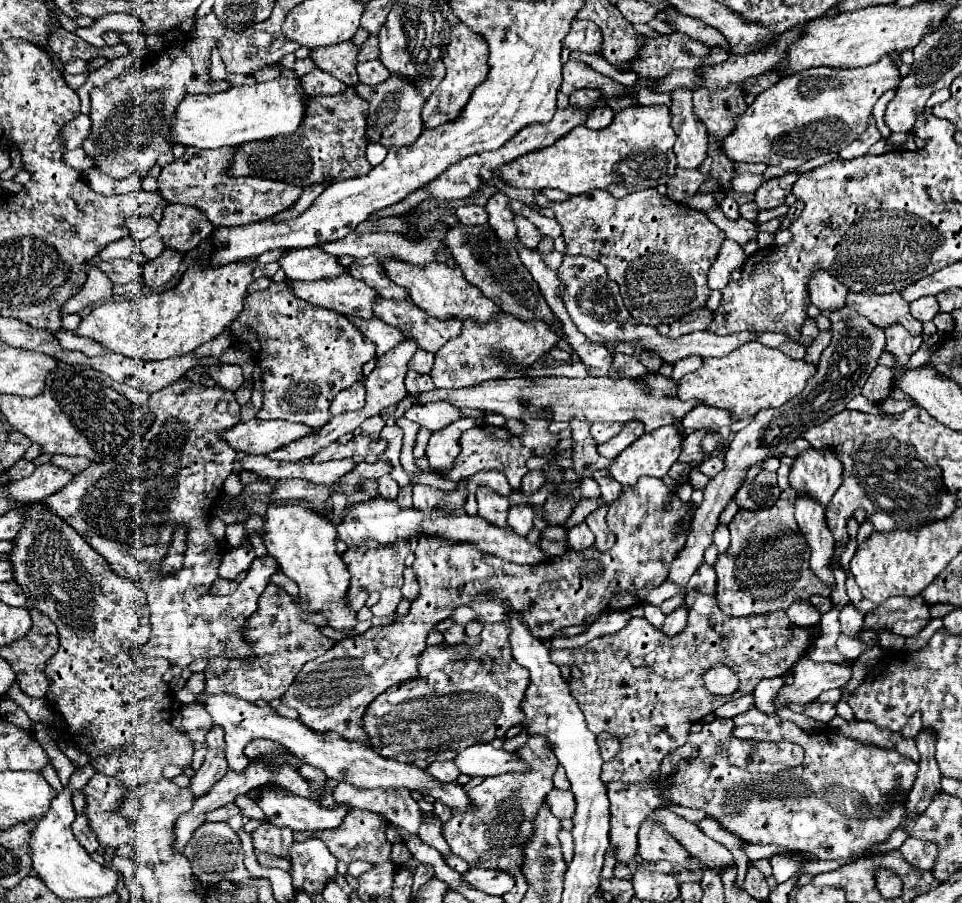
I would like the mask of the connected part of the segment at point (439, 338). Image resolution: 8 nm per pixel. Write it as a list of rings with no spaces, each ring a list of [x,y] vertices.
[[[380,297],[374,313],[388,325],[400,329],[406,337],[412,337],[418,349],[430,353],[436,353],[444,343],[462,333],[460,321],[436,321],[434,317],[428,317],[428,313],[424,313],[422,309],[416,309],[412,301],[388,301]]]

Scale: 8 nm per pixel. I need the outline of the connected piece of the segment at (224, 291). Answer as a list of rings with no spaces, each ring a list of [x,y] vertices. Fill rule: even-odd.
[[[194,261],[176,287],[138,299],[118,299],[98,305],[82,319],[76,333],[132,359],[160,361],[186,355],[218,337],[238,317],[252,281],[252,267],[244,261],[228,265],[202,265],[200,261]]]

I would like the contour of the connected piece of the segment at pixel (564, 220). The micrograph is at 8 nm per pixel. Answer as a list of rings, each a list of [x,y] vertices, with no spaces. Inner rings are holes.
[[[592,189],[592,191],[580,193],[580,195],[576,195],[576,197],[572,195],[568,201],[550,201],[550,199],[544,197],[542,193],[536,193],[536,205],[538,205],[538,207],[544,207],[544,205],[546,205],[546,207],[552,207],[552,209],[554,209],[556,219],[558,219],[558,223],[562,225],[562,237],[564,237],[564,243],[566,243],[566,255],[592,257],[592,259],[600,261],[600,263],[606,267],[608,277],[612,277],[612,281],[618,283],[620,295],[622,295],[622,299],[624,299],[624,305],[628,305],[630,315],[632,315],[638,323],[654,325],[654,327],[658,327],[660,323],[672,325],[672,323],[676,323],[680,317],[692,313],[692,309],[700,309],[700,307],[706,305],[706,301],[708,301],[708,297],[710,297],[710,293],[712,293],[710,287],[708,287],[708,283],[706,283],[706,273],[708,273],[708,269],[712,267],[712,263],[716,261],[716,255],[718,255],[718,251],[720,251],[720,245],[722,245],[722,241],[724,241],[724,237],[726,237],[724,231],[720,231],[720,229],[706,217],[706,213],[696,211],[696,209],[690,209],[690,207],[684,207],[684,205],[680,205],[680,203],[676,203],[676,201],[670,201],[666,195],[660,195],[656,189],[636,191],[636,193],[632,193],[632,195],[628,195],[628,197],[622,197],[622,199],[614,199],[610,193],[604,193],[604,191],[600,191],[600,189]]]

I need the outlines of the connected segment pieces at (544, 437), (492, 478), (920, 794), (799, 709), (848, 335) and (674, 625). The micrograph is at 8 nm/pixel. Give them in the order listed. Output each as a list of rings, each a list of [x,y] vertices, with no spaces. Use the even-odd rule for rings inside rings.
[[[524,417],[522,419],[526,423],[526,431],[520,437],[522,443],[530,449],[534,449],[534,455],[542,455],[542,457],[552,457],[552,451],[556,449],[558,437],[554,437],[552,433],[548,433],[548,419],[530,419]]]
[[[480,471],[480,473],[472,475],[472,477],[466,477],[464,483],[468,487],[490,487],[492,491],[496,491],[496,493],[500,493],[504,497],[508,497],[510,491],[512,491],[506,477],[504,477],[504,473],[500,473],[500,471]]]
[[[920,731],[915,742],[920,751],[920,771],[914,787],[908,795],[908,817],[918,817],[932,801],[932,797],[940,791],[940,771],[936,765],[935,745],[932,743],[932,731]]]
[[[812,701],[808,705],[800,705],[800,703],[794,703],[790,705],[792,711],[796,713],[804,713],[820,723],[828,723],[834,715],[836,715],[836,705],[834,703],[818,703],[818,701]]]
[[[848,307],[830,313],[830,321],[834,331],[832,343],[824,349],[818,361],[818,371],[814,377],[808,379],[806,389],[792,401],[780,405],[778,409],[760,409],[754,421],[734,435],[726,451],[726,467],[706,485],[704,501],[696,509],[688,531],[688,541],[670,565],[668,573],[670,581],[686,585],[692,573],[704,563],[704,551],[712,545],[712,533],[718,525],[718,515],[738,491],[742,479],[746,477],[746,467],[764,461],[768,457],[782,457],[784,449],[794,439],[798,439],[806,429],[810,429],[812,425],[820,425],[828,417],[844,411],[846,403],[860,393],[864,381],[868,379],[868,373],[876,367],[876,357],[880,357],[880,351],[884,351],[884,331]]]
[[[680,605],[676,611],[672,611],[672,613],[666,617],[666,621],[664,621],[664,625],[662,625],[662,631],[664,631],[666,635],[676,635],[676,633],[680,633],[680,631],[686,627],[686,617],[688,617],[688,609],[686,609],[686,605]]]

